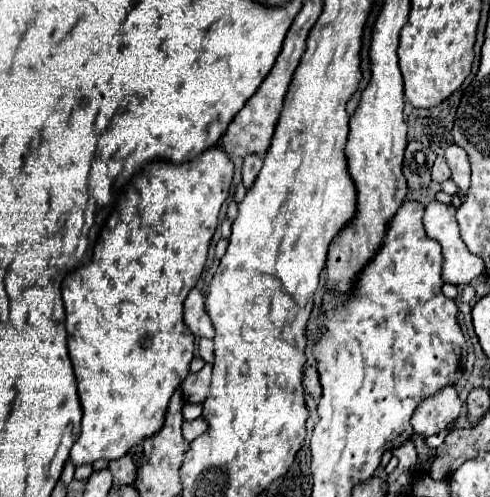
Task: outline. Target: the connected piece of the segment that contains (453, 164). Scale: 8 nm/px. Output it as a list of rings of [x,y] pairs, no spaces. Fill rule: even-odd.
[[[450,145],[446,149],[446,161],[450,165],[450,171],[452,171],[452,181],[458,185],[458,193],[464,195],[466,189],[470,187],[470,161],[468,161],[468,155],[462,147],[458,145]]]

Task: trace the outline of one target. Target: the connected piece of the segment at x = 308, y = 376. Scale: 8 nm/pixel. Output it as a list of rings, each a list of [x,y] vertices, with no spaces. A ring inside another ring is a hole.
[[[308,367],[306,373],[304,373],[304,387],[306,391],[312,395],[312,399],[320,399],[322,395],[322,387],[320,387],[320,381],[318,381],[318,371],[316,367]]]

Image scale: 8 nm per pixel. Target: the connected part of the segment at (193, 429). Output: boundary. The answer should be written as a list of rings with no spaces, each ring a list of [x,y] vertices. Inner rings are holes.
[[[203,417],[192,421],[185,420],[182,425],[183,436],[188,442],[192,442],[206,432],[207,429],[208,425]]]

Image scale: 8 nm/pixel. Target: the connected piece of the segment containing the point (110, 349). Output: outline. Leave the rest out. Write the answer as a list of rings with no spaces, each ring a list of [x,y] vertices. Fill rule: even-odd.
[[[214,147],[208,149],[206,153],[198,155],[194,161],[188,161],[188,163],[182,163],[182,165],[170,165],[168,161],[154,161],[154,163],[150,163],[118,195],[118,203],[116,203],[112,215],[108,217],[106,225],[102,227],[102,233],[98,235],[92,261],[88,265],[84,265],[84,267],[78,267],[78,271],[72,271],[64,279],[64,283],[62,283],[62,299],[64,299],[64,307],[66,307],[68,351],[70,351],[70,359],[72,359],[72,365],[74,365],[74,375],[76,375],[76,381],[78,381],[78,395],[80,395],[80,403],[82,403],[82,411],[84,411],[80,437],[74,443],[72,451],[70,451],[70,461],[72,461],[74,467],[92,465],[98,459],[106,459],[106,461],[120,459],[132,447],[140,445],[146,437],[154,435],[164,425],[164,417],[166,417],[166,411],[168,411],[170,397],[172,397],[174,389],[190,373],[190,361],[194,357],[194,335],[192,335],[192,331],[184,323],[182,303],[184,303],[184,297],[190,293],[190,289],[196,285],[196,281],[200,279],[200,275],[204,271],[206,257],[208,257],[208,245],[210,245],[210,239],[212,239],[212,235],[216,231],[216,225],[218,225],[220,207],[222,207],[222,203],[228,197],[232,175],[234,175],[232,161],[226,157],[224,151],[214,149]]]

